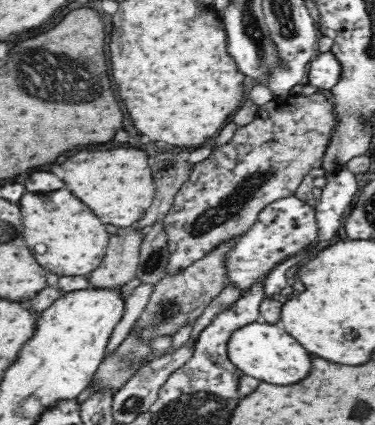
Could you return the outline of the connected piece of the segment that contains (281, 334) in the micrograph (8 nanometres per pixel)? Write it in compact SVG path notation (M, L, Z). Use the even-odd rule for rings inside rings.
M256 321L234 330L228 340L226 352L230 362L238 367L242 374L254 376L270 384L296 384L312 370L310 354L277 323Z

